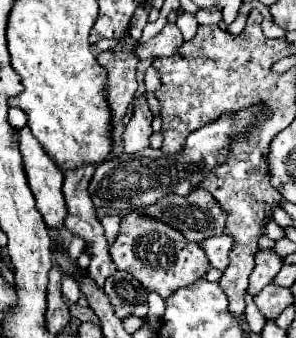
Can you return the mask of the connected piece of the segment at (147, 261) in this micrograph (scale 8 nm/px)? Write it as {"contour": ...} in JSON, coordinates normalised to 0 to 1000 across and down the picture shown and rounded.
{"contour":[[[436,627],[416,645],[402,698],[368,734],[368,751],[395,799],[436,805],[490,858],[530,864],[544,882],[571,882],[591,858],[686,822],[706,793],[706,769],[666,716],[625,710],[611,686],[537,651],[503,651],[476,627]]]}

